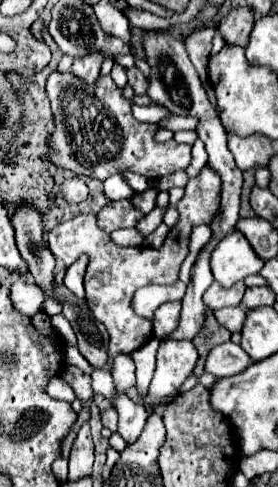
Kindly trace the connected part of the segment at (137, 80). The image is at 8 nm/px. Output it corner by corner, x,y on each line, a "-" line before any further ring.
138,67
128,69
128,83
132,85
136,95
144,95
146,89
148,89
148,81
146,81
146,77
142,75
142,71

